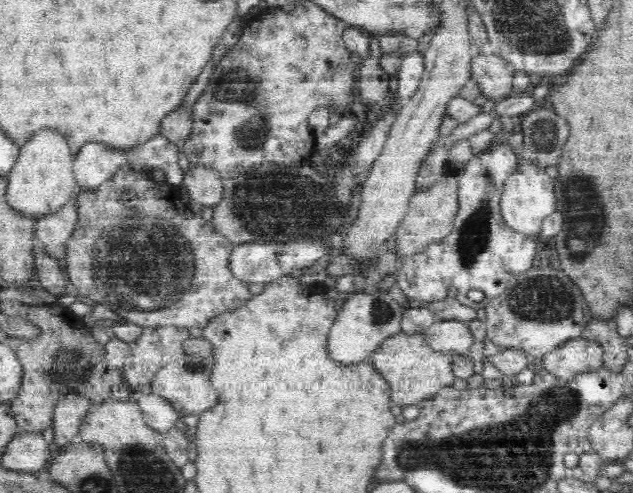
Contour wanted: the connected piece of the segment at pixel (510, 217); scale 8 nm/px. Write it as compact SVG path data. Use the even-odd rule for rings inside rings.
M523 161L515 171L505 183L500 202L501 213L508 228L526 236L534 236L541 232L544 219L556 211L557 198L552 186L554 180L550 178L552 171Z

